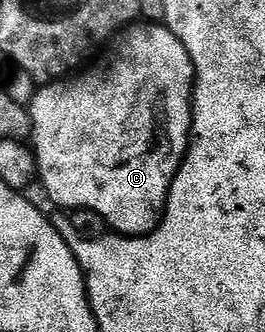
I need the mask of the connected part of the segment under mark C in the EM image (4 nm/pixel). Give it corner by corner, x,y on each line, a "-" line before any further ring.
133,24
120,31
112,39
108,49
88,68
82,69
72,76
66,76
58,81
42,85
36,91
31,103
31,113
33,115
31,146
36,153
40,185
45,185
45,190
49,193
50,200
57,205
57,208
65,212
74,212
76,210
97,212
121,236
144,236
153,233
154,228
161,223
161,216
165,212
165,205
169,199
171,184
183,164
185,155
189,152
189,136
193,132
194,81
195,75
191,56
187,52
185,45
169,31
168,26
164,24

